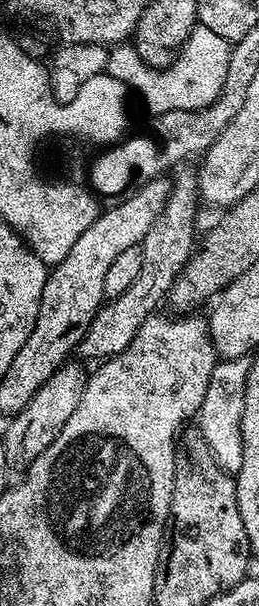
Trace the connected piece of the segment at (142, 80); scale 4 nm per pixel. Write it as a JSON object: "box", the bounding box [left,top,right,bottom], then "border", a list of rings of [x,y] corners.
{"box":[105,25,231,115],"border":[[[195,25],[194,31],[179,50],[178,57],[169,66],[158,69],[147,65],[134,46],[125,42],[109,51],[105,73],[120,80],[129,89],[135,89],[144,98],[151,115],[204,109],[221,94],[230,62],[231,47],[231,43],[216,32]]]}

